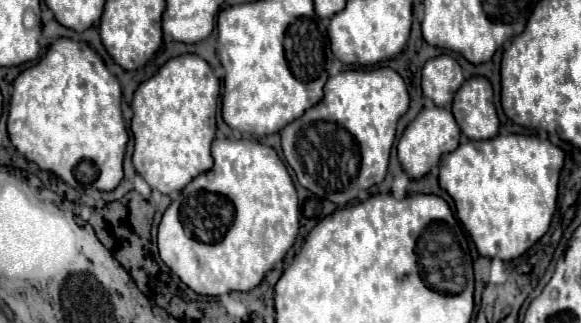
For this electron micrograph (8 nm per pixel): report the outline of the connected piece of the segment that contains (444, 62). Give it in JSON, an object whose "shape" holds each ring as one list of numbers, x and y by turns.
{"shape":[[447,54,427,60,423,66,421,88,427,98,431,98,437,106,451,104,455,92,463,84,463,70,459,62]]}

